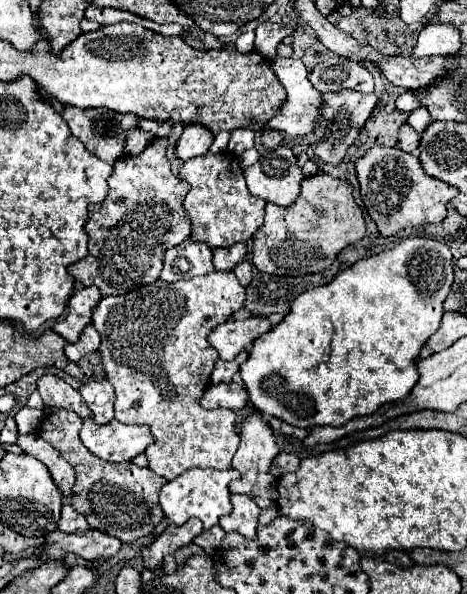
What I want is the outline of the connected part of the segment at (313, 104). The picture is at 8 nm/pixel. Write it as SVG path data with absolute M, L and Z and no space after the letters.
M274 57L272 61L274 65L274 73L276 77L282 81L282 87L286 89L286 105L278 111L278 115L268 123L270 129L276 129L276 131L282 131L290 137L304 137L304 135L310 135L316 131L318 125L324 123L322 119L322 109L324 109L324 99L322 99L322 93L318 93L318 89L314 89L314 85L308 81L308 69L306 65L300 61L300 59L284 59L284 57Z

